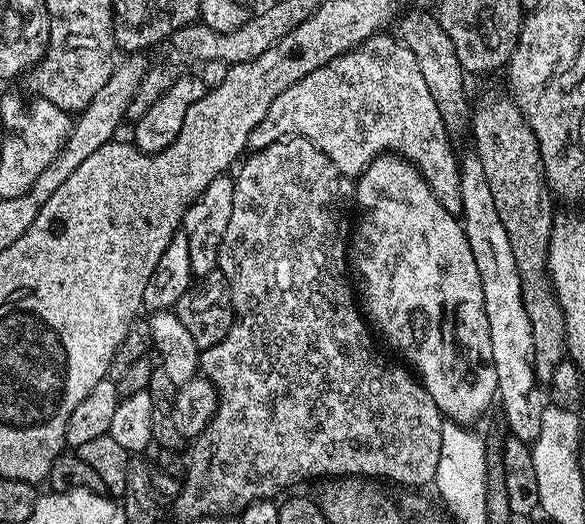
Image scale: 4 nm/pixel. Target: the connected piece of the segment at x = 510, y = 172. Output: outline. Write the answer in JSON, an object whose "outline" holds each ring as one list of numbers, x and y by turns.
{"outline":[[485,94,478,102,476,99,471,113,471,142,477,145,475,153,483,164,483,172,487,172,487,184,491,184,491,196,495,196,495,209,499,212,499,220,503,220,503,228,507,228,511,256,515,256,515,268,519,268,523,308,527,308,531,340,535,344,533,367,538,379,548,380,567,353,565,317,549,280,549,241,555,209,549,199,551,194,547,189,539,137,529,126,522,107,513,100,505,102,501,94]]}

